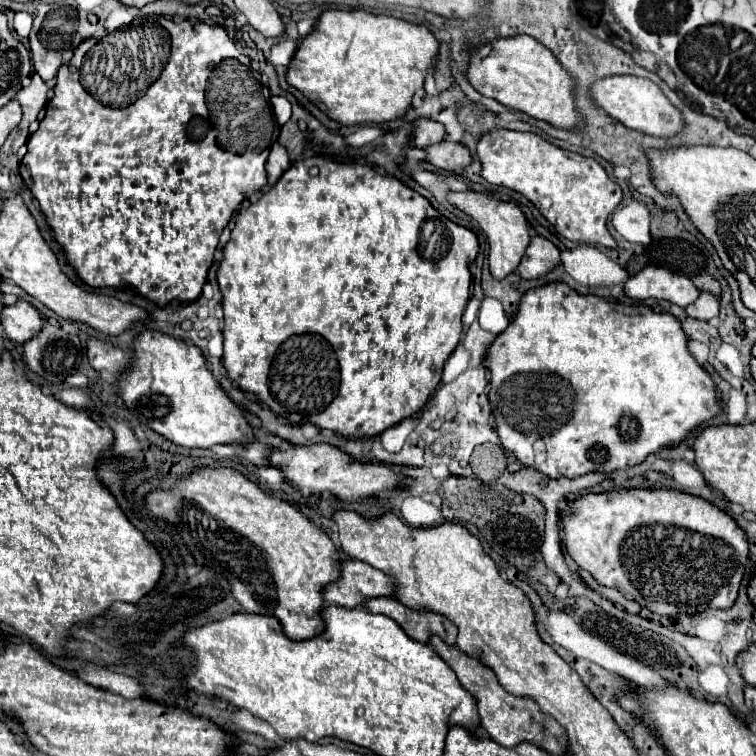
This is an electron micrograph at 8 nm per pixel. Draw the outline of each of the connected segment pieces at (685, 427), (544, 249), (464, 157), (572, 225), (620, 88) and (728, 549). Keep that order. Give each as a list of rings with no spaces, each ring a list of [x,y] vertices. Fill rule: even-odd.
[[[552,282],[542,288],[534,288],[524,294],[524,302],[520,302],[516,318],[508,324],[508,328],[492,342],[486,360],[486,368],[490,368],[490,406],[492,414],[498,424],[498,436],[502,446],[512,452],[522,464],[534,466],[538,472],[546,474],[548,478],[580,478],[592,472],[616,472],[624,468],[638,466],[646,460],[648,454],[658,452],[660,448],[672,448],[686,440],[686,436],[700,424],[708,422],[710,418],[722,412],[722,400],[718,396],[716,384],[712,376],[694,360],[692,352],[688,350],[688,336],[680,324],[680,320],[668,312],[656,312],[654,308],[640,304],[640,306],[626,306],[626,304],[612,304],[598,296],[580,296],[578,292],[570,290],[562,282]]]
[[[534,236],[518,266],[518,274],[526,280],[532,280],[546,276],[558,264],[560,264],[560,250],[550,240],[542,236]]]
[[[440,142],[432,148],[426,148],[428,152],[428,162],[436,168],[442,168],[446,172],[462,172],[472,164],[472,154],[466,146],[462,144],[452,144],[452,142]]]
[[[492,130],[480,138],[476,154],[482,162],[482,178],[524,194],[544,218],[570,242],[616,248],[608,230],[608,216],[622,202],[622,188],[592,158],[562,150],[538,134]]]
[[[636,76],[604,78],[592,86],[592,96],[598,102],[598,106],[602,110],[606,110],[612,118],[620,120],[624,126],[638,130],[642,134],[668,140],[668,138],[674,138],[676,134],[684,132],[684,128],[686,128],[680,110],[676,110],[676,106],[670,104],[670,100],[664,96],[664,92],[652,80],[636,78]]]
[[[636,488],[586,494],[572,502],[572,514],[562,518],[564,548],[574,562],[602,586],[616,588],[628,600],[656,614],[696,616],[704,610],[732,608],[748,566],[750,542],[736,520],[712,502],[672,488]]]

